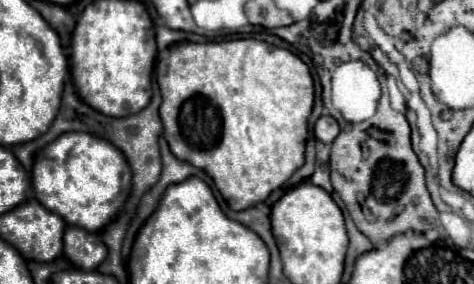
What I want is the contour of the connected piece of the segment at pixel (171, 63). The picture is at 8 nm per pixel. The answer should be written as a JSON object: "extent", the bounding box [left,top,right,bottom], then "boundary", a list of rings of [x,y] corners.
{"extent":[156,38,314,210],"boundary":[[[238,38],[238,40],[224,40],[224,42],[208,42],[208,44],[194,44],[194,42],[182,42],[172,46],[168,50],[166,58],[160,58],[156,64],[156,80],[162,92],[162,106],[160,106],[160,118],[164,124],[164,138],[170,144],[172,154],[178,160],[190,162],[196,168],[202,168],[216,184],[218,192],[222,198],[228,202],[232,210],[246,210],[258,202],[264,202],[272,190],[280,188],[302,164],[304,164],[304,148],[306,148],[306,138],[308,138],[308,116],[312,112],[312,102],[314,102],[314,86],[312,86],[312,76],[308,66],[290,50],[272,46],[262,40],[254,38]]]}

